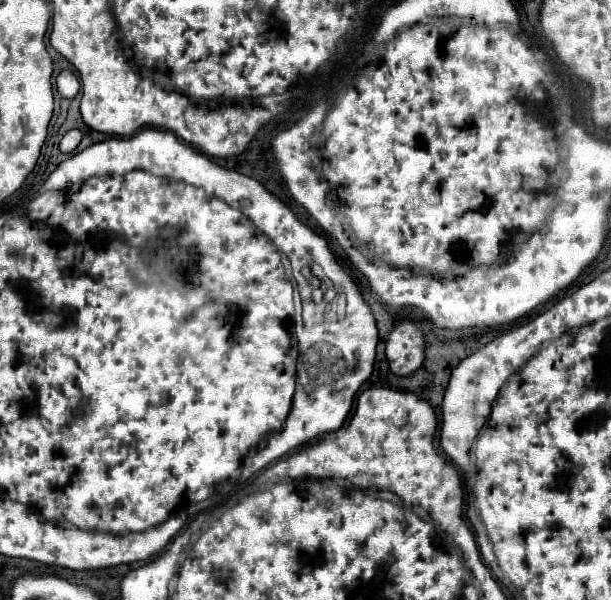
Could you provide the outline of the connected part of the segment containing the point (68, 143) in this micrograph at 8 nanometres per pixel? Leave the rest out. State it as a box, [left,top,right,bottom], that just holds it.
[59,130,81,154]

